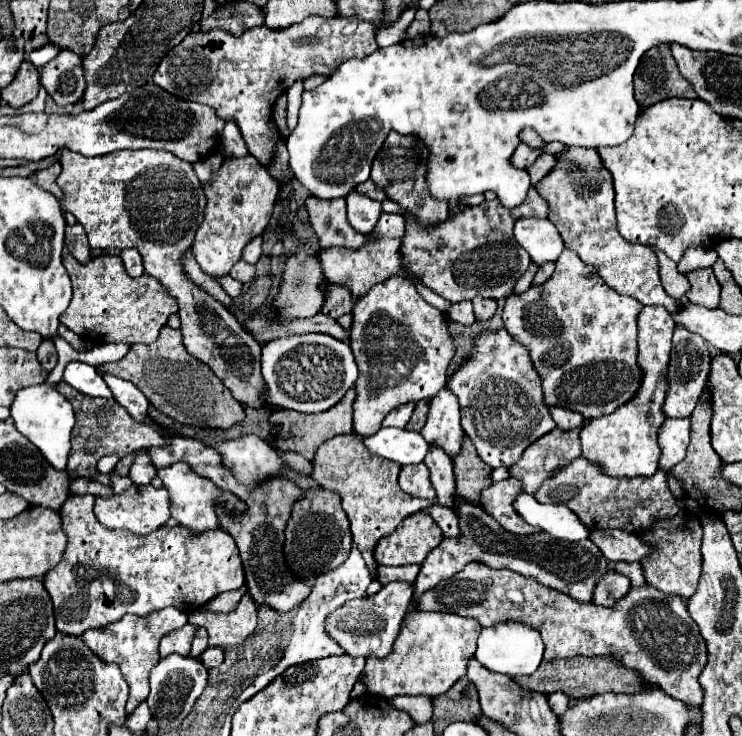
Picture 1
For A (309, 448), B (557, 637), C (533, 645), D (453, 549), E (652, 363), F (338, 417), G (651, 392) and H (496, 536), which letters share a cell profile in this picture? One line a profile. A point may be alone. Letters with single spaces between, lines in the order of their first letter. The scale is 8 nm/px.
A F
B
C
D H
E G

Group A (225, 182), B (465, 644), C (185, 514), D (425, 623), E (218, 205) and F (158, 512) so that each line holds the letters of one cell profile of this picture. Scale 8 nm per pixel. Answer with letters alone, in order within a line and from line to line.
A E
B D
C
F

